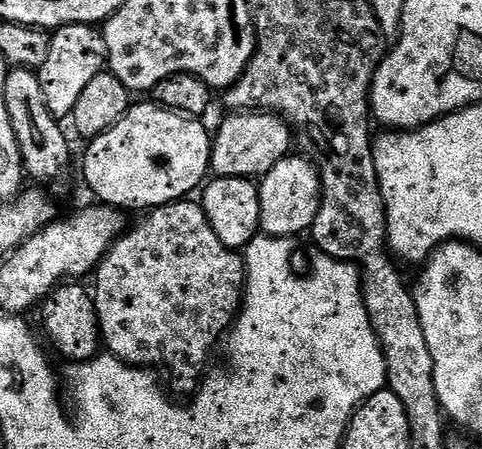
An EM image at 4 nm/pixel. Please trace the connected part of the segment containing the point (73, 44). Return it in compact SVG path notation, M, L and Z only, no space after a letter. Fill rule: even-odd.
M66 25L51 33L49 59L37 70L41 79L41 91L45 91L45 103L49 103L49 111L60 119L70 118L77 107L77 99L85 92L85 87L96 75L104 72L107 64L107 48L102 32L93 25Z

